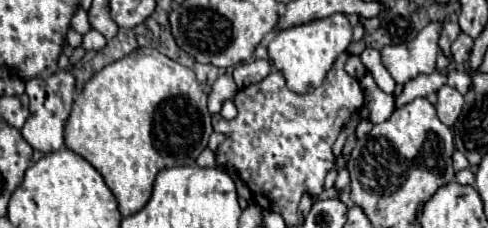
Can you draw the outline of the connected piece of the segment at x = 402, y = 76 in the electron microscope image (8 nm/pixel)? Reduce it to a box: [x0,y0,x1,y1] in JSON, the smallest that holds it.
[381,23,441,85]

